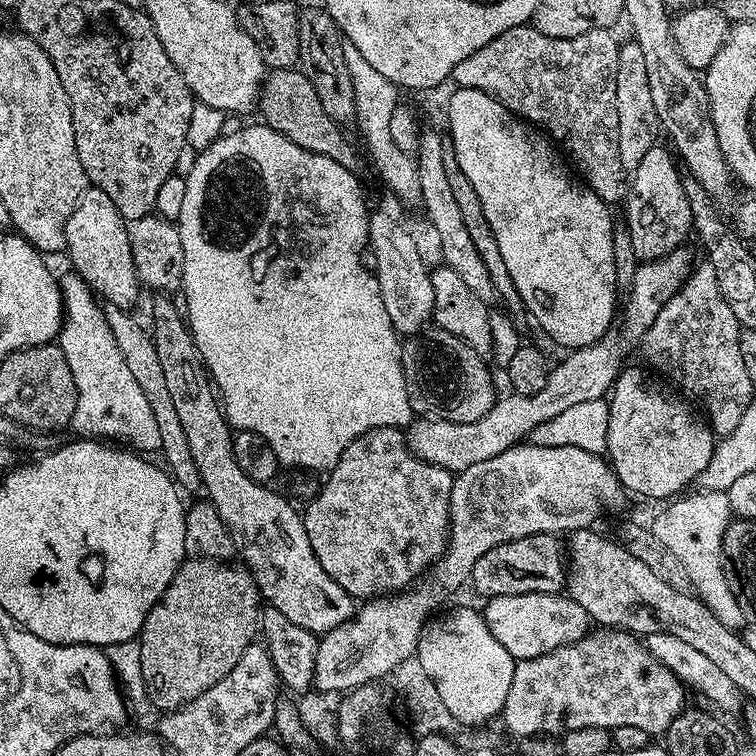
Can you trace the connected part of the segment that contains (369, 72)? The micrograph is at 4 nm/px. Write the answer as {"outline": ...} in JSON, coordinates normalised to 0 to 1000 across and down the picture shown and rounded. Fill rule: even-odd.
{"outline":[[[456,57],[458,87],[462,89],[463,102],[468,114],[468,140],[471,142],[470,168],[476,168],[476,175],[481,179],[481,190],[487,194],[487,201],[492,205],[492,217],[497,221],[500,231],[508,237],[515,251],[529,265],[536,265],[548,272],[556,270],[556,246],[553,243],[553,225],[549,210],[544,205],[533,201],[521,190],[516,180],[516,156],[520,155],[521,146],[526,136],[526,118],[516,103],[509,103],[501,93],[495,93],[484,77],[479,77],[474,61]]]}

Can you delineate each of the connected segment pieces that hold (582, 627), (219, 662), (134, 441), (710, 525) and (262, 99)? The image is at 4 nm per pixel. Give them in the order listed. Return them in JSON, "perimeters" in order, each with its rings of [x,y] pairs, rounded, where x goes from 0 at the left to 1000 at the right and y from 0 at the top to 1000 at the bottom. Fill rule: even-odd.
{"perimeters":[[[[708,783],[706,786],[680,786],[679,788],[653,788],[638,804],[640,825],[669,854],[679,873],[712,870],[728,865],[745,852],[765,849],[779,840],[780,821],[775,807],[765,802],[755,788],[733,783]]],[[[245,739],[225,775],[220,775],[212,796],[205,799],[198,812],[193,812],[193,823],[183,843],[188,860],[185,890],[196,930],[213,943],[228,942],[262,923],[262,918],[278,913],[283,902],[299,897],[299,892],[315,881],[315,870],[320,870],[320,865],[325,865],[328,856],[340,845],[345,813],[344,782],[327,751],[312,743]]],[[[90,357],[86,365],[78,366],[78,373],[79,388],[85,396],[85,430],[79,434],[77,454],[82,468],[87,468],[93,495],[98,495],[98,511],[103,521],[94,565],[102,566],[106,570],[102,573],[111,579],[142,579],[144,583],[173,590],[190,601],[210,599],[209,562],[204,546],[198,542],[198,532],[193,532],[193,521],[188,521],[183,505],[177,505],[172,488],[167,485],[167,479],[161,479],[161,467],[156,464],[156,452],[151,452],[151,442],[146,442],[146,431],[138,419],[138,407],[127,403],[128,393],[99,358]]],[[[930,648],[922,652],[922,656],[903,655],[874,671],[878,673],[860,689],[860,697],[870,714],[902,743],[919,787],[930,794],[944,817],[962,831],[979,833],[987,825],[984,800],[979,798],[970,769],[963,766],[958,754],[958,708],[971,683],[963,652]]],[[[392,90],[358,91],[344,112],[341,148],[349,152],[345,153],[348,163],[356,169],[368,172],[368,177],[384,183],[389,193],[399,193],[399,198],[410,198],[415,204],[442,209],[447,220],[458,220],[458,225],[464,228],[480,229],[481,217],[464,188],[455,181],[456,171],[431,151],[419,120],[401,94]]]]}

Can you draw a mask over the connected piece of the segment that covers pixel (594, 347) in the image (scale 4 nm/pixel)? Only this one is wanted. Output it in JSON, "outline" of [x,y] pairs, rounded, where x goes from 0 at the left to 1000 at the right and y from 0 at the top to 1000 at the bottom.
{"outline":[[[806,442],[796,450],[787,450],[780,458],[774,460],[759,460],[750,467],[751,471],[741,483],[731,485],[726,491],[725,499],[722,500],[722,511],[717,511],[717,516],[712,516],[712,521],[701,521],[700,524],[685,524],[681,521],[671,521],[672,524],[663,522],[657,528],[656,533],[652,534],[651,541],[647,542],[638,553],[632,553],[632,558],[595,558],[594,556],[573,556],[570,553],[550,553],[541,560],[537,567],[537,581],[540,583],[540,593],[553,606],[558,606],[563,611],[569,611],[574,616],[585,616],[591,624],[599,627],[607,627],[615,624],[622,616],[632,616],[632,611],[643,611],[643,606],[653,606],[659,601],[664,601],[669,595],[675,595],[681,587],[689,586],[696,578],[702,575],[702,571],[708,569],[717,558],[728,558],[728,553],[733,553],[737,548],[743,548],[743,542],[750,542],[753,537],[761,537],[765,532],[780,532],[782,529],[796,529],[806,522],[807,515],[811,508],[815,507],[815,499],[820,496],[823,491],[823,480],[820,475],[824,474],[825,466],[820,462],[820,455],[812,447],[813,443]]]}

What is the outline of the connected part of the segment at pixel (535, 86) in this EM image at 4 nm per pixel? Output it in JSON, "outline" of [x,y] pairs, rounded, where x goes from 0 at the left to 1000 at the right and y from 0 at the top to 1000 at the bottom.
{"outline":[[[692,32],[659,45],[659,50],[653,50],[653,56],[643,56],[643,61],[638,61],[638,66],[627,66],[627,71],[622,71],[622,77],[611,77],[611,82],[606,82],[606,87],[601,87],[597,99],[597,104],[603,106],[601,108],[603,116],[638,119],[643,124],[648,124],[659,135],[664,135],[664,140],[669,140],[689,159],[697,159],[700,164],[722,172],[724,179],[743,197],[745,205],[754,213],[755,221],[770,234],[771,242],[787,251],[791,262],[796,262],[800,270],[806,272],[813,271],[813,265],[824,254],[827,258],[828,254],[828,229],[817,204],[817,146],[812,135],[812,114],[817,103],[817,71],[820,70],[821,54],[819,52],[813,53],[808,48],[810,45],[806,38],[792,37],[791,40],[780,40],[775,45],[765,45],[759,50],[728,50],[722,45],[713,42],[706,34]]]}

